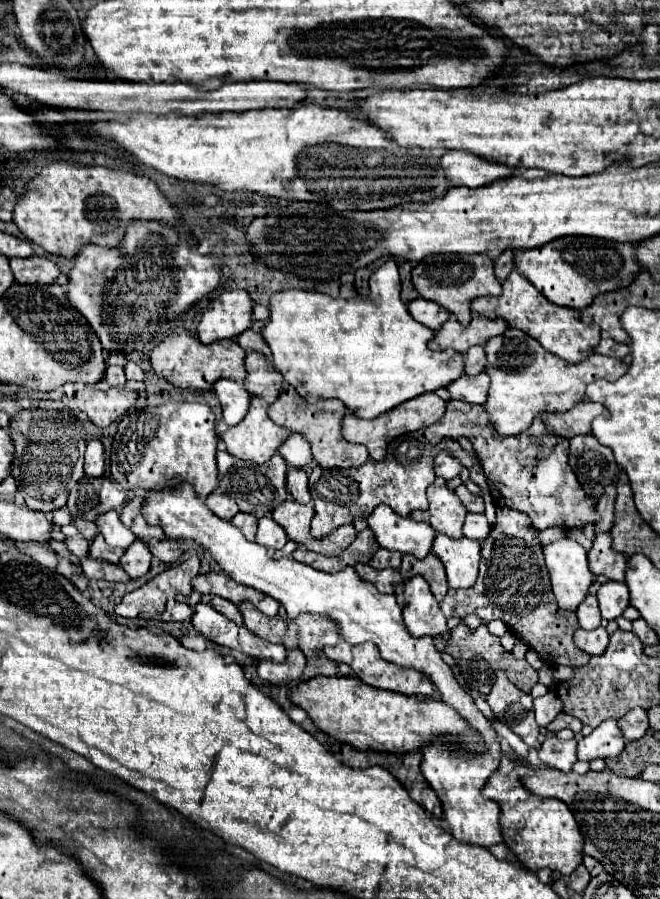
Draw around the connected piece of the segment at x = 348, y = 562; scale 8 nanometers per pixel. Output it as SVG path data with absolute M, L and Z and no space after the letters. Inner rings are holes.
M366 528L366 530L358 532L356 538L354 538L354 542L352 542L340 556L336 556L336 558L318 556L318 554L302 548L302 546L292 552L292 558L298 560L298 562L304 562L304 564L308 564L308 566L312 566L312 568L316 568L316 570L336 572L336 570L342 570L342 568L346 568L346 566L354 566L356 562L362 562L362 564L370 562L372 554L374 554L378 548L380 548L380 546L378 546L372 530Z

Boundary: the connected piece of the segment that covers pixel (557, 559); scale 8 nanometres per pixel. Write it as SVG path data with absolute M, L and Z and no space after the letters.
M562 538L544 546L544 560L558 606L564 610L576 610L592 584L586 550L576 540Z

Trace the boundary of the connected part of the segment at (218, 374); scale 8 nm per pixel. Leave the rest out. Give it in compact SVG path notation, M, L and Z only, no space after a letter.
M176 328L172 330L160 344L156 344L150 352L150 364L158 376L174 384L176 388L194 388L194 390L210 390L216 380L232 378L242 382L246 378L244 368L246 352L240 348L236 340L222 340L216 344L202 344L198 338L188 336L188 330Z

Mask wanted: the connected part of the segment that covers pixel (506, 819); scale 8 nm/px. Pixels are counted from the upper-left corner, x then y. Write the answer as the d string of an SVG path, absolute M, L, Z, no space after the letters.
M518 772L510 774L492 774L482 788L482 796L496 800L500 806L500 824L504 844L518 856L518 860L530 868L550 868L562 874L572 874L578 864L582 864L582 834L576 826L576 820L568 806L556 798L542 798L530 794L522 784Z

